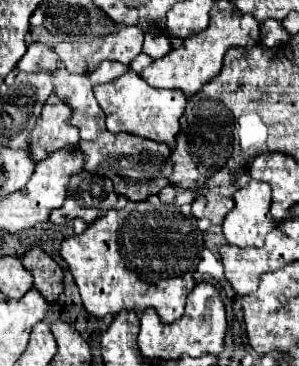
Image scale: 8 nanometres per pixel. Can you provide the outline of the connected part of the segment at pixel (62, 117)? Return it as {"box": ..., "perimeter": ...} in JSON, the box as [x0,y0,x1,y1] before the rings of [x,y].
{"box":[30,93,78,161],"perimeter":[[[52,93],[30,133],[32,159],[40,161],[64,145],[76,145],[78,139],[78,129],[70,125],[70,107]]]}

